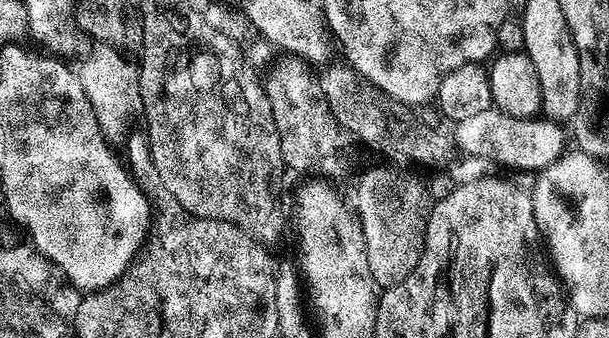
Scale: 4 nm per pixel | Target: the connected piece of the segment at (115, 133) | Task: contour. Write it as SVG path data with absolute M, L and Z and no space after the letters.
M98 45L91 50L88 58L81 64L82 84L92 101L96 121L110 141L130 135L135 126L134 118L139 118L142 92L138 90L140 67L137 62L129 63L127 56L115 47Z

